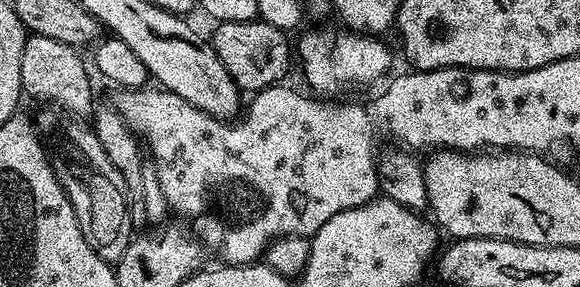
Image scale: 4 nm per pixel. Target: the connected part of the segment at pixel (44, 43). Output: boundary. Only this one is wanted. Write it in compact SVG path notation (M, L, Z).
M29 34L26 45L22 49L22 85L23 94L32 99L53 99L61 112L73 117L91 116L94 110L92 103L92 79L80 60L81 52L77 48L66 45L62 41L54 41L54 37L42 37L41 35Z

